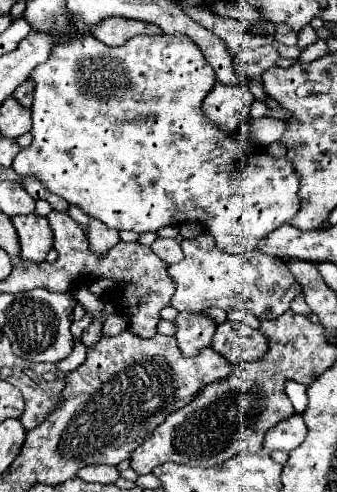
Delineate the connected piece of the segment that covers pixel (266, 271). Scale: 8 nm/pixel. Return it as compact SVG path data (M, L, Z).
M200 234L194 240L182 240L184 260L168 266L168 274L176 282L176 292L170 300L170 306L186 312L186 310L206 310L206 308L222 308L234 310L244 308L256 314L258 318L278 318L286 310L290 310L292 300L300 294L296 278L290 274L284 260L262 254L226 254L220 252L210 234Z

